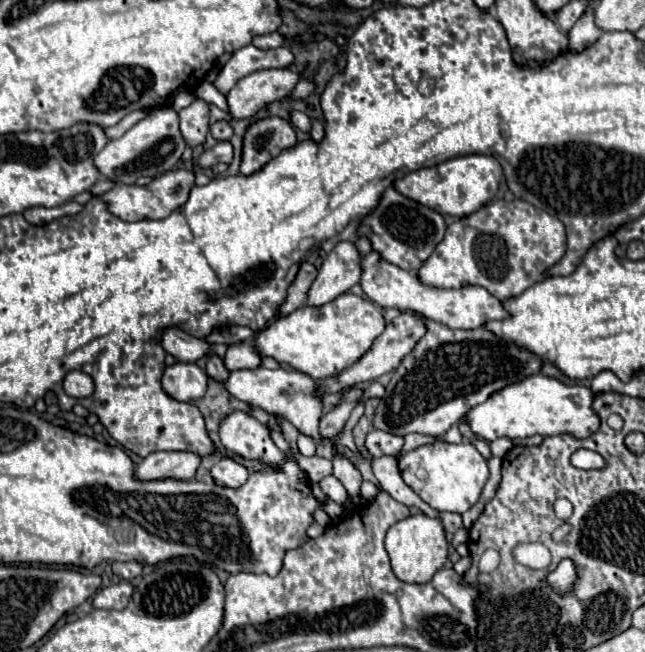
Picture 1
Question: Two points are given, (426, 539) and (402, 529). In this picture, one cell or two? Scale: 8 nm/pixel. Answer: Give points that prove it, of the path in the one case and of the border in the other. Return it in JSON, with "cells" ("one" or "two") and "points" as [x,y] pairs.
{"cells":"one","points":[[416,521]]}

